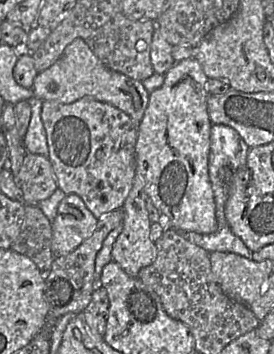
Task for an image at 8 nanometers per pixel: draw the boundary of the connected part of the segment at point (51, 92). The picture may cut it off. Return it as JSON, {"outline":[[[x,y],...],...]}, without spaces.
{"outline":[[[81,38],[73,40],[53,65],[36,75],[32,91],[41,100],[56,100],[64,104],[91,97],[125,112],[136,125],[142,120],[150,95],[141,81],[106,67]]]}

